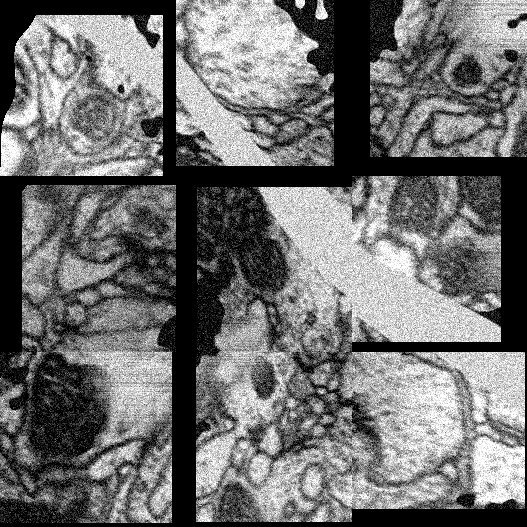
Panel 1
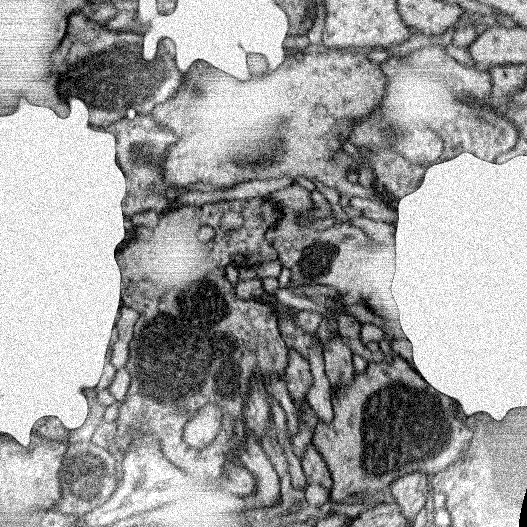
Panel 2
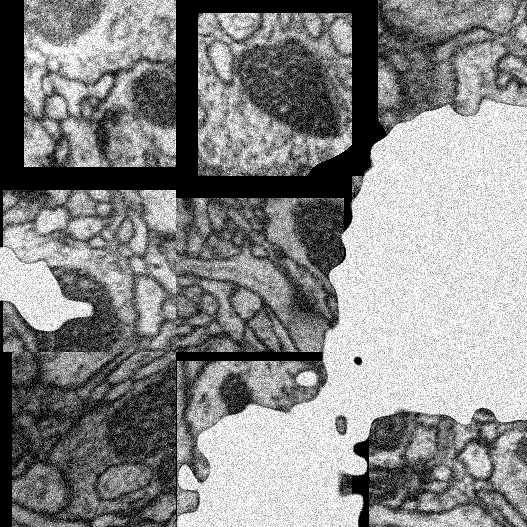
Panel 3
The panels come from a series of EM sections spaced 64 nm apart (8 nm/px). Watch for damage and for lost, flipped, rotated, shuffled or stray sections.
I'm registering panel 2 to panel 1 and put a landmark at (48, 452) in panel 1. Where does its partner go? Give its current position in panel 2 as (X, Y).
(434, 429)

